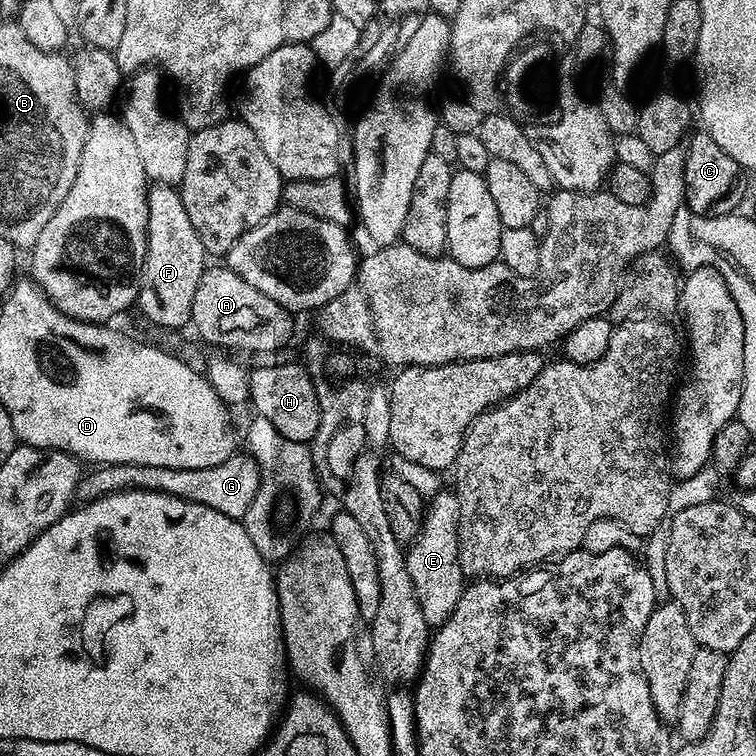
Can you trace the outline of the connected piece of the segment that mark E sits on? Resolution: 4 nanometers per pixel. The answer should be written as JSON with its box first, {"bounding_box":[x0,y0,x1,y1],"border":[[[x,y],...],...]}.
{"bounding_box":[406,490,466,626],"border":[[[441,490],[427,501],[420,533],[406,548],[406,570],[410,570],[410,582],[414,582],[418,606],[422,606],[422,618],[426,618],[430,626],[439,626],[448,621],[466,587],[466,577],[460,565],[459,525],[460,503],[455,491]]]}

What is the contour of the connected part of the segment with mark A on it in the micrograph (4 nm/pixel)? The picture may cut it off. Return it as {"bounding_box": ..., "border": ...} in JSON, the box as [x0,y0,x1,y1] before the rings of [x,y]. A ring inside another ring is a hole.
{"bounding_box":[190,266,293,354],"border":[[[227,266],[205,267],[202,278],[198,278],[190,324],[208,344],[221,344],[224,350],[241,348],[245,354],[280,350],[292,336],[292,320],[293,313],[274,298],[266,298],[262,290],[254,290],[250,282],[242,282]]]}

